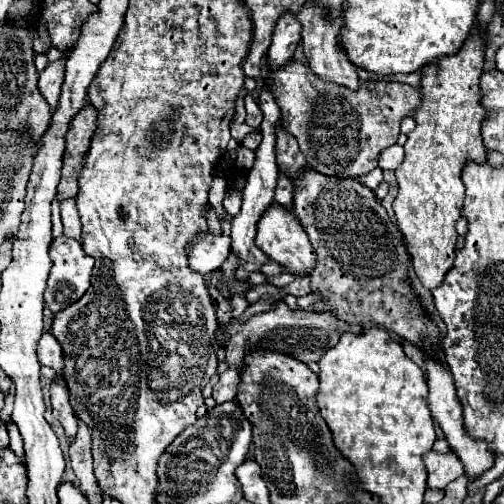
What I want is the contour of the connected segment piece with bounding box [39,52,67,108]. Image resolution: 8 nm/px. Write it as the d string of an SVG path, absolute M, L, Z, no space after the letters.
M67 52L63 54L61 60L49 62L45 70L39 72L39 90L51 108L57 108L57 100L61 94L61 84L65 78L65 58L67 58Z

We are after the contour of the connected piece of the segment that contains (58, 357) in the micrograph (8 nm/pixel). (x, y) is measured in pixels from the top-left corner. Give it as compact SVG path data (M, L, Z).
M51 332L41 334L41 338L37 342L37 356L39 356L41 364L55 368L59 372L59 376L61 376L63 352L61 352L61 346L59 346L59 342L55 340L55 336Z

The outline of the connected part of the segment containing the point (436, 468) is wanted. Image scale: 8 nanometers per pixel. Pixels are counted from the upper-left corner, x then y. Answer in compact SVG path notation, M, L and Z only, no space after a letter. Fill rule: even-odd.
M431 450L423 456L423 462L429 472L427 486L431 490L445 490L449 482L463 474L463 464L455 454L439 454Z

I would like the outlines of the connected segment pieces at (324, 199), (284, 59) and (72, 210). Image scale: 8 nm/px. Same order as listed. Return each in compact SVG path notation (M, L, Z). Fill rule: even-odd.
M313 168L305 170L301 178L293 178L293 182L295 182L293 214L305 226L311 246L315 248L317 254L317 266L309 276L311 290L325 298L325 304L337 318L351 324L377 324L385 330L395 332L401 340L411 342L419 350L421 350L421 338L425 338L425 334L433 334L433 338L437 338L437 350L443 356L441 330L431 320L429 312L421 304L421 298L415 294L411 286L409 278L411 254L407 250L407 244L397 226L391 222L383 204L377 200L375 192L363 186L357 178L329 178L317 174L317 170Z
M285 12L285 16L281 16L277 20L277 26L273 32L273 42L267 52L269 66L279 68L279 66L287 64L293 58L293 52L299 42L301 42L301 22L297 20L297 14Z
M69 198L69 200L61 202L61 220L63 220L63 228L65 228L63 232L67 236L73 236L73 238L81 240L81 222L79 222L75 198Z

